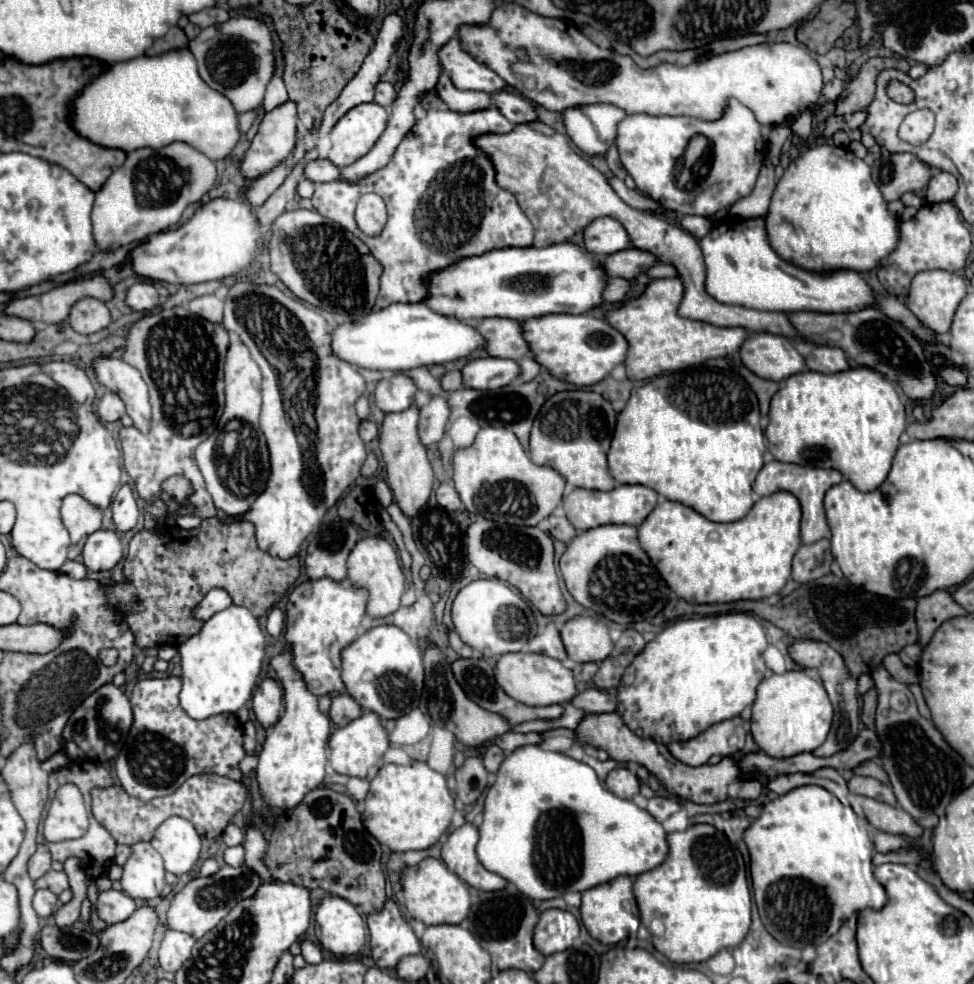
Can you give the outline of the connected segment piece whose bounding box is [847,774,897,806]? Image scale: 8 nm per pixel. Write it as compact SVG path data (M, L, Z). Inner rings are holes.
M855 774L855 776L851 776L851 780L849 780L847 784L849 784L849 790L855 792L855 794L863 794L863 796L881 800L881 802L891 804L891 806L897 804L891 786L881 784L881 782L877 782L875 778L865 778L865 776L857 776L857 774Z

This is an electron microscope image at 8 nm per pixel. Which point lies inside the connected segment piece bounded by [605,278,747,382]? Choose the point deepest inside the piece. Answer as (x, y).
(659, 341)

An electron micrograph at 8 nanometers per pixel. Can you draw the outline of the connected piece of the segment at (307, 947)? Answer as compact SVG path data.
M307 938L301 942L301 954L303 954L303 958L305 958L307 964L319 964L323 960L321 946L317 942L307 940Z

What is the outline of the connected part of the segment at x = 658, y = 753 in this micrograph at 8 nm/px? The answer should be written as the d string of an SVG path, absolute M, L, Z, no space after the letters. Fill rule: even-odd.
M611 712L611 714L589 714L585 716L585 720L579 724L577 728L577 738L589 744L595 744L597 748L607 750L607 754L617 760L617 762L637 762L641 766L645 766L649 772L653 772L661 784L681 796L687 798L691 802L697 804L713 804L725 798L747 798L747 800L755 800L761 790L763 784L759 780L739 780L739 768L737 768L737 760L733 758L723 758L719 764L711 766L711 764L703 764L703 766L687 766L681 760L677 760L675 756L671 756L669 748L665 744L657 744L653 740L643 740L639 736L635 736L619 718L619 714Z

